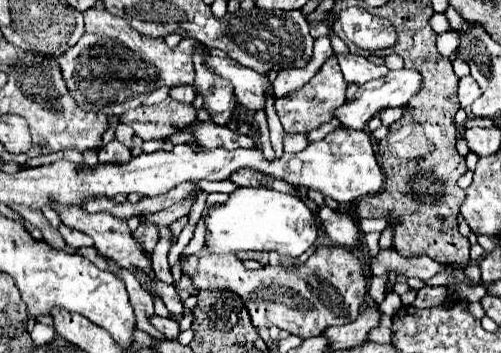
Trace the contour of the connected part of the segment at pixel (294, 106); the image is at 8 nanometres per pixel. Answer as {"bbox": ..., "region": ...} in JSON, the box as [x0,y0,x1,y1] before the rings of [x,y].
{"bbox":[276,58,346,132],"region":[[[328,58],[324,62],[324,66],[298,90],[288,92],[286,96],[276,100],[276,112],[280,116],[280,122],[284,126],[284,130],[290,132],[310,132],[314,128],[318,128],[324,122],[332,120],[332,110],[336,110],[336,106],[342,106],[344,102],[344,92],[346,92],[346,82],[342,78],[342,70],[336,62],[336,58]]]}

